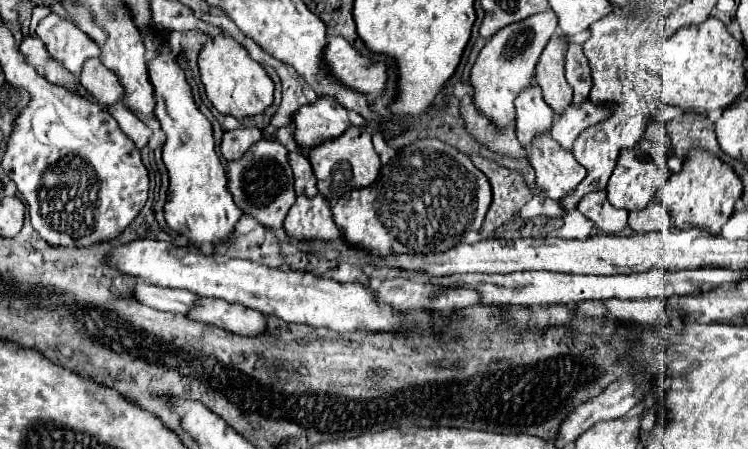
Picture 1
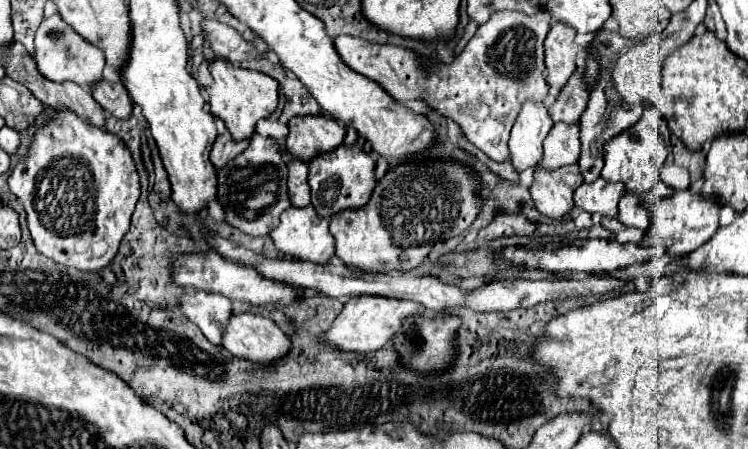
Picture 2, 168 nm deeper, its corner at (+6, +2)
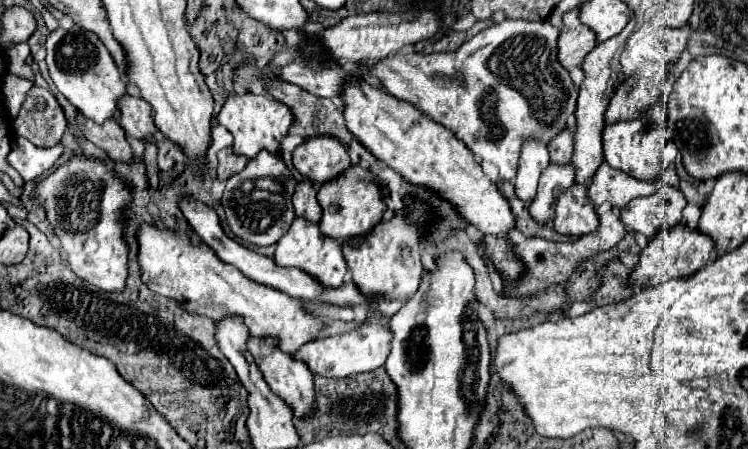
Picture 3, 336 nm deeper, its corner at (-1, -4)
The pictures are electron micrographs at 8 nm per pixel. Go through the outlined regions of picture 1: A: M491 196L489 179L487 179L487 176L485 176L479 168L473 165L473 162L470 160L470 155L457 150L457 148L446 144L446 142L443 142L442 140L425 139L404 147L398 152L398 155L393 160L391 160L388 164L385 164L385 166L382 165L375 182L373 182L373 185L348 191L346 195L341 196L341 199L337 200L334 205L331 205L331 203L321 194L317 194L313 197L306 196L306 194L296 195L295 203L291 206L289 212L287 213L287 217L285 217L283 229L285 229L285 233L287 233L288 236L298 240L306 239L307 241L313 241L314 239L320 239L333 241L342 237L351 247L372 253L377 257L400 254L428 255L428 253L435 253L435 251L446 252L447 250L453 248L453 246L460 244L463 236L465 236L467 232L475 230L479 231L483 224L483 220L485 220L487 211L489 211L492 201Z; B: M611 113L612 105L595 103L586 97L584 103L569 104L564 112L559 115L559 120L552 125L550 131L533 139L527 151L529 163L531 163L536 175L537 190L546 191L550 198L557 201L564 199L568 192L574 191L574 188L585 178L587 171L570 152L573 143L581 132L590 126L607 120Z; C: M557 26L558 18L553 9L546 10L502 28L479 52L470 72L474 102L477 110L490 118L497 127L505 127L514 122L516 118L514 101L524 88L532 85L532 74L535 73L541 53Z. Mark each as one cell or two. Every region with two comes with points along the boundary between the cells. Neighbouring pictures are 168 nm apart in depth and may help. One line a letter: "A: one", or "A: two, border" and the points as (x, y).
A: two, border (332, 205), (331, 215), (334, 224), (342, 236)
B: two, border (550, 131), (549, 134), (569, 151)
C: one

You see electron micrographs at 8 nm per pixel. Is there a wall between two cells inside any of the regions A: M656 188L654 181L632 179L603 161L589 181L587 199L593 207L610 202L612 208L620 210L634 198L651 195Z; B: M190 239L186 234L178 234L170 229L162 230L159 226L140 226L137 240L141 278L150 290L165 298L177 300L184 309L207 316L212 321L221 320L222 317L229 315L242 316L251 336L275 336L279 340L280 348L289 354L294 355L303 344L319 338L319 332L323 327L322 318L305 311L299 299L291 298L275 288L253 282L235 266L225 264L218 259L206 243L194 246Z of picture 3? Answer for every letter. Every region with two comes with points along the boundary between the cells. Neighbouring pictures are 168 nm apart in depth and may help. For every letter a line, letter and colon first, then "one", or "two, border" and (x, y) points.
A: one
B: one

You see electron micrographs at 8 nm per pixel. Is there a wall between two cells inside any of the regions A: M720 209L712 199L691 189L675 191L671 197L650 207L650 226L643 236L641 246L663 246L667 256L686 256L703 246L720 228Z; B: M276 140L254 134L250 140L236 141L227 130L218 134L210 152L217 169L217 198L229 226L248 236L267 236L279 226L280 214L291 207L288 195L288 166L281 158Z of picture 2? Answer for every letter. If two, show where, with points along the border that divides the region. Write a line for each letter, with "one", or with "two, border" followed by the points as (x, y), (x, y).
A: one
B: two, border (250, 140), (245, 149), (217, 169)

